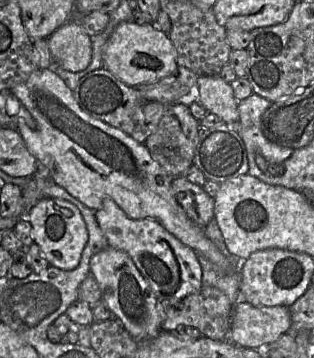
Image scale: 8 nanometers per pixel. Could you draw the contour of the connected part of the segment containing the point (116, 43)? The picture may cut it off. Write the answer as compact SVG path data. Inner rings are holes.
M119 23L110 35L103 53L104 67L126 85L138 88L173 74L177 68L175 48L168 35L153 23Z

